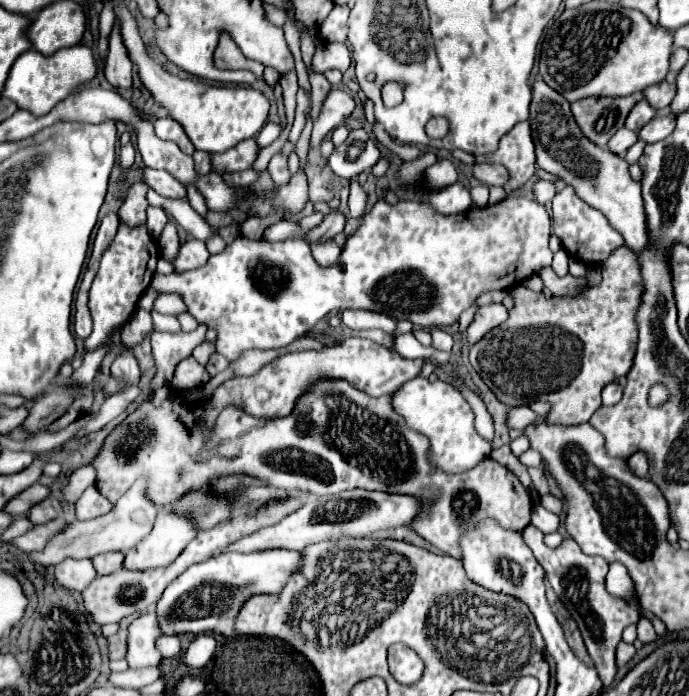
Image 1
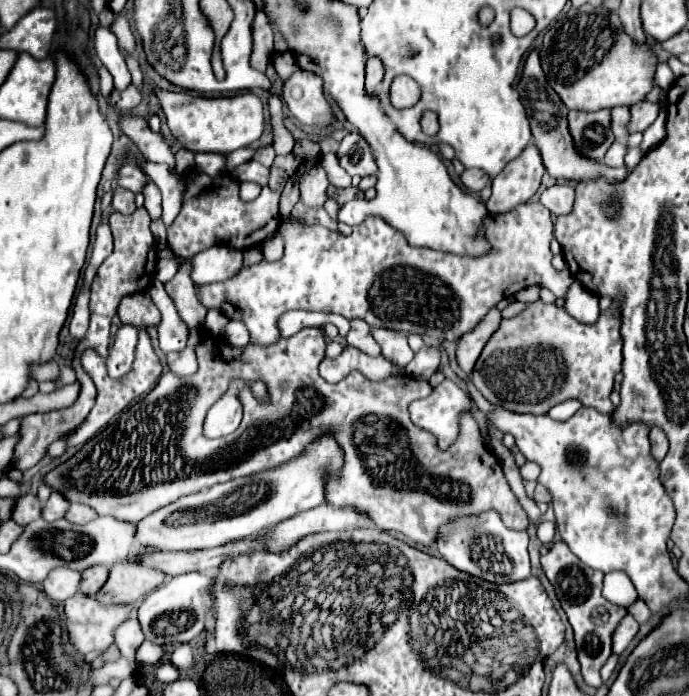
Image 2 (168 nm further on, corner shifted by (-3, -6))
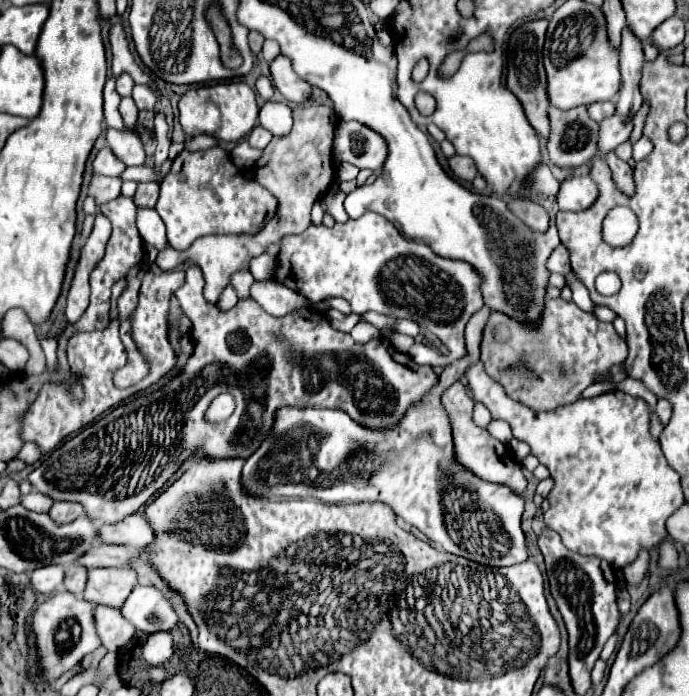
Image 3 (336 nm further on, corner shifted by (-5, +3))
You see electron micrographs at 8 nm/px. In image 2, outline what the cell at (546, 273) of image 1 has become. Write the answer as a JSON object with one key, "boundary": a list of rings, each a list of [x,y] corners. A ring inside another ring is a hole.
{"boundary":[[[579,282],[571,284],[571,290],[565,296],[565,308],[575,320],[583,324],[595,324],[601,314],[599,298],[583,286],[579,286]]]}

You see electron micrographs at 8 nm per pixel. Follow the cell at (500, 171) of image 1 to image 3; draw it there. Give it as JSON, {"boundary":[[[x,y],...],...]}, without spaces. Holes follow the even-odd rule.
{"boundary":[[[453,155],[453,157],[449,159],[449,165],[451,165],[453,173],[455,173],[459,179],[463,179],[463,181],[473,181],[473,179],[479,175],[477,169],[475,169],[475,165],[473,165],[473,159],[471,159],[471,157]]]}

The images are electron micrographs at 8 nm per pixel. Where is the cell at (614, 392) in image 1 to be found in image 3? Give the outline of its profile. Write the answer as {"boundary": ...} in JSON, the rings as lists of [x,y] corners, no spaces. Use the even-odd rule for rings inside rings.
{"boundary":[[[627,377],[625,381],[617,383],[617,389],[619,389],[619,391],[623,391],[623,393],[627,393],[627,395],[643,397],[647,403],[651,403],[651,407],[655,407],[655,403],[657,403],[657,397],[655,397],[653,393],[649,393],[649,391],[643,387],[643,383],[641,383],[641,381],[637,381],[637,379]]]}

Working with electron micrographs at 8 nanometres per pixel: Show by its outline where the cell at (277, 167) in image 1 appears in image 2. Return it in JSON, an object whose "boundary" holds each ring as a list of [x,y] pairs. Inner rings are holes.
{"boundary":[[[267,146],[267,148],[257,148],[255,154],[253,154],[253,160],[261,162],[261,164],[267,166],[267,168],[273,164],[273,158],[275,158],[275,150],[273,150],[271,146]]]}

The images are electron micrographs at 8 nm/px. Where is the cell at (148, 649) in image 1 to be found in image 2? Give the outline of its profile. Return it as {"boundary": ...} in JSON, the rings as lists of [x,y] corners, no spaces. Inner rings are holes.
{"boundary":[[[131,614],[123,624],[119,624],[113,632],[113,638],[115,638],[115,646],[119,648],[121,656],[125,656],[131,664],[135,664],[135,650],[141,646],[141,642],[145,640],[143,638],[143,632],[139,630],[139,622],[137,618]]]}

